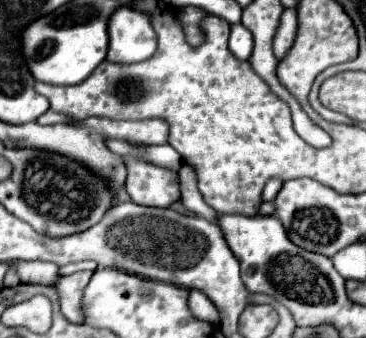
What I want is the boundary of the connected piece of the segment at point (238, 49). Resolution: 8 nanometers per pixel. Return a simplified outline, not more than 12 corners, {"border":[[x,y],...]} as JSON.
{"border":[[231,24],[229,50],[247,60],[253,36],[243,24]]}

